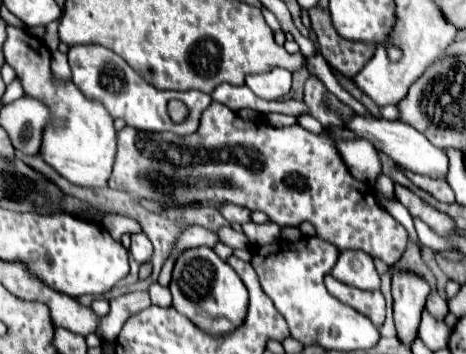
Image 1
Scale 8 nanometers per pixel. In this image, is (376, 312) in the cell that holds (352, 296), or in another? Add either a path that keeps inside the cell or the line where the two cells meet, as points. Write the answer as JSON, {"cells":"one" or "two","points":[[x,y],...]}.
{"cells":"one","points":[[367,299]]}

